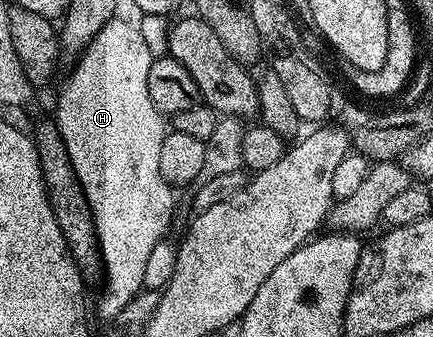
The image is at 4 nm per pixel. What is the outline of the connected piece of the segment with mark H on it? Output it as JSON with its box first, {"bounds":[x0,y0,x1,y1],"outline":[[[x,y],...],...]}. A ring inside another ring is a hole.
{"bounds":[56,17,175,321],"outline":[[[115,17],[106,23],[102,29],[89,43],[82,48],[77,56],[78,64],[74,67],[74,72],[66,79],[66,84],[62,87],[62,92],[58,95],[58,115],[56,114],[56,122],[58,125],[60,137],[63,138],[64,145],[67,146],[68,157],[71,158],[73,169],[75,169],[76,177],[83,187],[84,197],[87,198],[88,205],[91,207],[92,217],[95,221],[96,237],[98,238],[98,249],[102,255],[101,274],[106,277],[106,288],[102,291],[102,300],[98,303],[98,311],[103,315],[104,320],[112,321],[117,314],[136,295],[144,288],[144,268],[147,267],[148,257],[151,256],[152,249],[156,243],[164,239],[166,230],[170,227],[170,217],[174,213],[174,191],[175,188],[160,173],[160,149],[164,145],[164,137],[168,130],[167,116],[156,109],[156,105],[152,105],[152,97],[148,97],[148,69],[150,68],[151,54],[148,51],[147,42],[141,37],[140,29],[133,23],[129,23],[126,19]]]}

